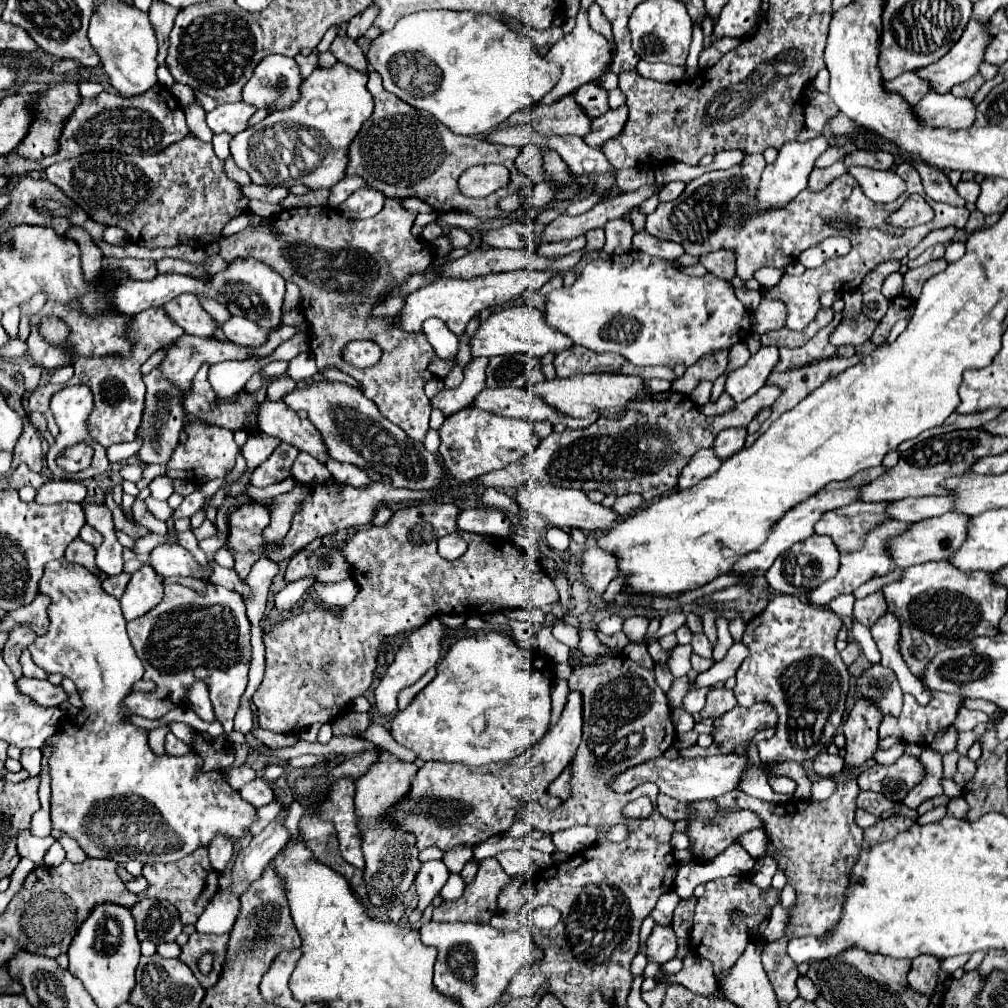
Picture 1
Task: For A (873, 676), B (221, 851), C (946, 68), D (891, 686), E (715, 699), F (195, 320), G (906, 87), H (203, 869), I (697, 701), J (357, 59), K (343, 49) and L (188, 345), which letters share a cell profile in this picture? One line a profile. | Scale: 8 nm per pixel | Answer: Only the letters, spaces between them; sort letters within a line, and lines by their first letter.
A D
B
C
E
F
G
H
I
J K
L

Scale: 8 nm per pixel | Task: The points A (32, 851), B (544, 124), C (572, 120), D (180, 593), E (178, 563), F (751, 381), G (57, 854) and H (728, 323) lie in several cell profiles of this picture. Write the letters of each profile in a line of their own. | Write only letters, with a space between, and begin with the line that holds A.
A
B C
D
E
F
G
H

